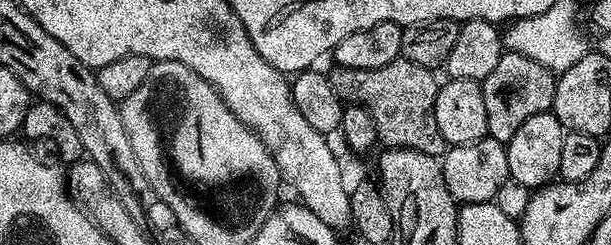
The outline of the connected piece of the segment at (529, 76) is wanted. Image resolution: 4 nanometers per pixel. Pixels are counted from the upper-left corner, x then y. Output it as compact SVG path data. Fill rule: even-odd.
M505 52L494 67L494 72L483 80L484 99L486 100L487 137L507 144L510 136L522 128L530 116L547 114L552 109L557 75L526 56Z

